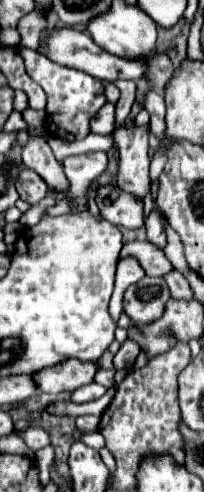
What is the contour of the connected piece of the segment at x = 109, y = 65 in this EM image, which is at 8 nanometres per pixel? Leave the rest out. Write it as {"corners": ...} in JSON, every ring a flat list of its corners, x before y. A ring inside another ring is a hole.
{"corners":[[66,27,66,29,48,29,46,35,42,37,40,41,40,55,52,59,54,63,58,65,64,65,64,67,72,67,72,69,78,69,78,71,84,71,100,81,116,81,116,79,132,79,132,81,138,81,142,79,146,67,142,61,134,61,134,59,122,59,122,57,116,57,104,49,100,49,92,37,88,37,84,31,78,31,78,29,72,29,72,27]]}

